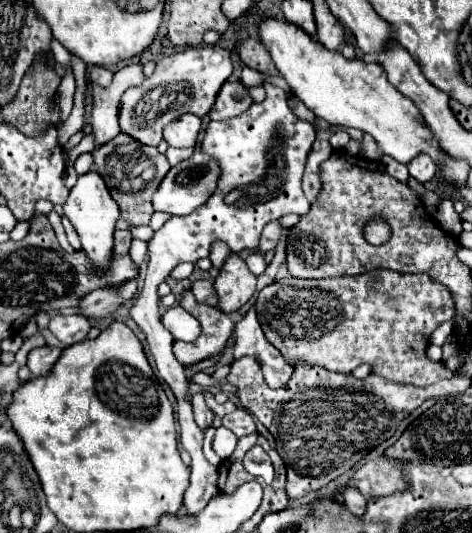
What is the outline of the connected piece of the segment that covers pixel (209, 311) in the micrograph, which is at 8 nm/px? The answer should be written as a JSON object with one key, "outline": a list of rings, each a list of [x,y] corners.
{"outline":[[[184,291],[180,305],[196,319],[200,317],[202,333],[192,343],[174,341],[176,359],[186,367],[186,365],[194,365],[202,359],[208,359],[212,355],[218,355],[226,347],[226,343],[232,335],[232,329],[234,329],[230,315],[224,315],[222,311],[216,311],[210,305],[198,303],[190,291]]]}

